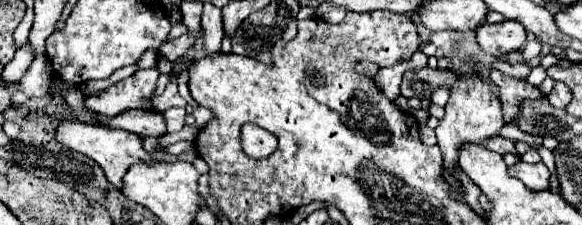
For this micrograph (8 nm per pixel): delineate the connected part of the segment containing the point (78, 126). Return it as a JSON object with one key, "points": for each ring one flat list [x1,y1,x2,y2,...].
{"points":[[61,123,57,129,55,129,55,141,73,149,73,151,79,151,83,155,87,155,89,159,93,159,103,171,105,171,105,177,109,179,109,183,113,183,117,189,123,187,121,179,125,175,125,171,133,165,133,163,139,163,139,161,147,161,147,163,155,163,157,159,153,155,149,155,143,147,141,147,141,137,139,135,133,135,131,131,125,131,125,129,103,129,103,127,97,127,97,125,85,125,85,123]]}

